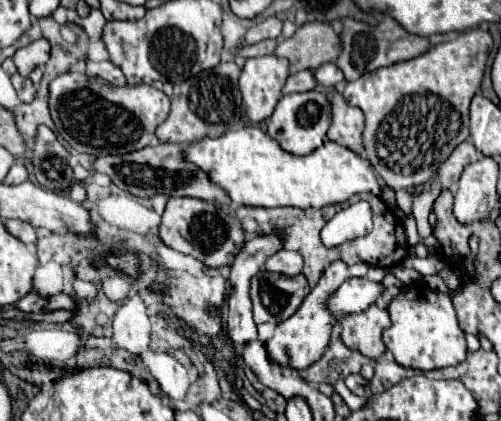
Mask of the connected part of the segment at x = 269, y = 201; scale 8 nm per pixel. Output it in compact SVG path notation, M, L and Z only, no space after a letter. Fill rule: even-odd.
M243 127L227 131L221 137L203 137L189 147L183 147L183 159L197 165L209 181L219 185L235 205L247 207L323 207L329 203L347 201L355 193L381 195L377 175L369 163L351 149L333 141L325 141L315 153L297 157L285 153L275 139L259 127Z

